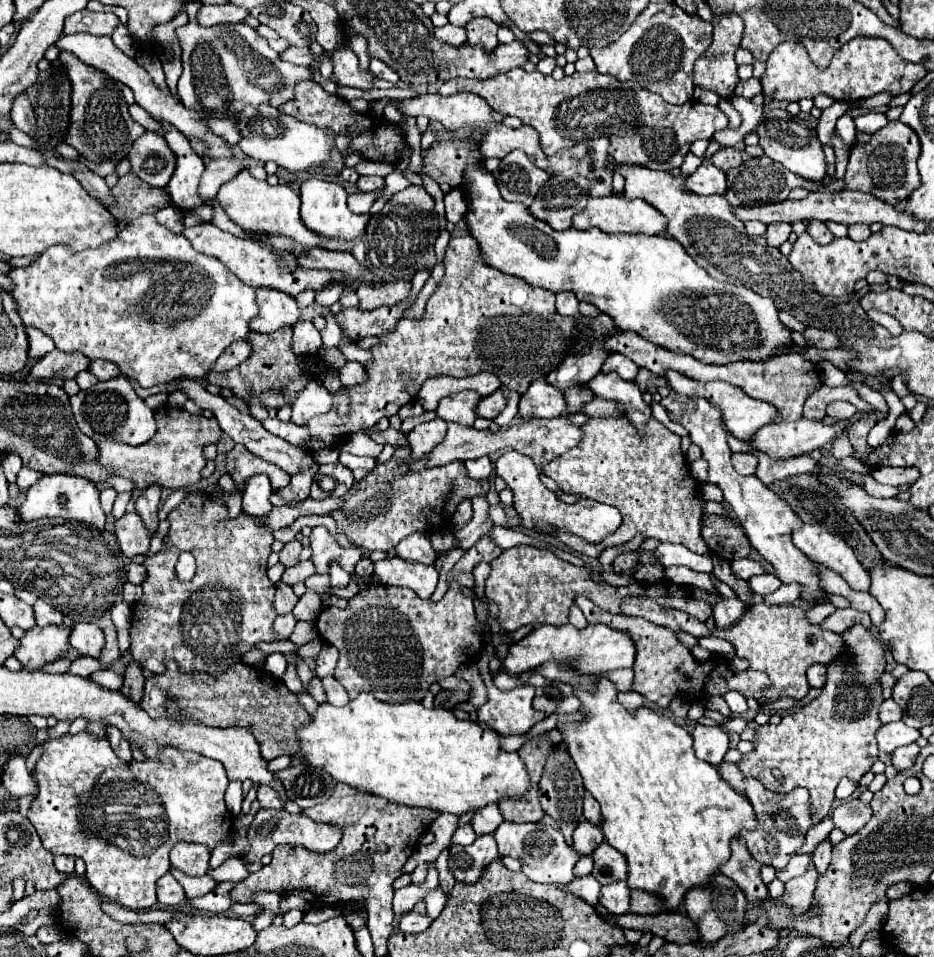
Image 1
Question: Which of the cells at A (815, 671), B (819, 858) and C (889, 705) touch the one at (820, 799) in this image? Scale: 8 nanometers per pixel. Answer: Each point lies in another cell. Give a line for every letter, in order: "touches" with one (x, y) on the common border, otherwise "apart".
A: touches (825, 677)
B: apart
C: touches (879, 712)

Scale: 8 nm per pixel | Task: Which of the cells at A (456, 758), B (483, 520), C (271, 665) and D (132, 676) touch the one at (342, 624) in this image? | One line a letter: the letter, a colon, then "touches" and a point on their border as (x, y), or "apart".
A: touches (384, 701)
B: touches (477, 541)
C: apart
D: apart

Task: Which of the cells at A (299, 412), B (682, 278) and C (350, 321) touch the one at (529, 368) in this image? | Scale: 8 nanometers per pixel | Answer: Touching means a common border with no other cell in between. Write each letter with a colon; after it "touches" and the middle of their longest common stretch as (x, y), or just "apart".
A: touches (324, 412)
B: touches (503, 271)
C: touches (392, 328)

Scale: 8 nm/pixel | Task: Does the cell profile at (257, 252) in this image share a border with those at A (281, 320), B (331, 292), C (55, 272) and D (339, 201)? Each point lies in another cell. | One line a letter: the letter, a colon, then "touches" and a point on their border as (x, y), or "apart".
A: touches (277, 289)
B: touches (327, 283)
C: touches (218, 261)
D: apart

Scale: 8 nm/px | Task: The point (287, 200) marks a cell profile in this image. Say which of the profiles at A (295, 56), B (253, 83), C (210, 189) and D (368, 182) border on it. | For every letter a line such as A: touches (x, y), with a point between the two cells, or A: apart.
A: apart
B: apart
C: touches (228, 181)
D: apart

